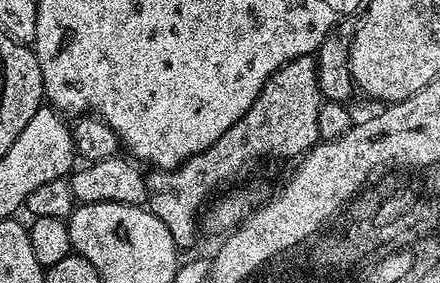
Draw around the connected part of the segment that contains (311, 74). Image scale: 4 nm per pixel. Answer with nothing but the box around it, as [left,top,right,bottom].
[146,55,321,250]

